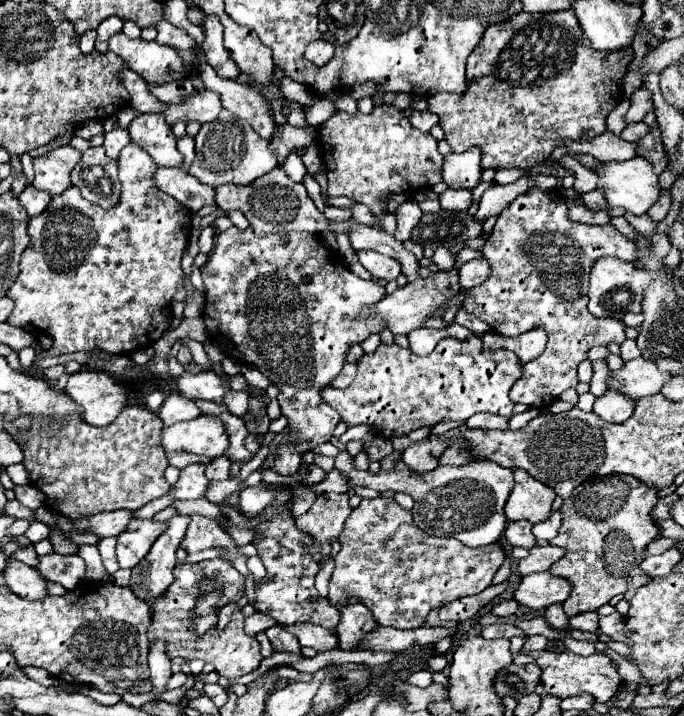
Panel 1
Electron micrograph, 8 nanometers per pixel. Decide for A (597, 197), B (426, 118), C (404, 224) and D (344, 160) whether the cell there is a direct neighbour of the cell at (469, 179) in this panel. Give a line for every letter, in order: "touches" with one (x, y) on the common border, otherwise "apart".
A: apart
B: apart
C: apart
D: touches (442, 168)

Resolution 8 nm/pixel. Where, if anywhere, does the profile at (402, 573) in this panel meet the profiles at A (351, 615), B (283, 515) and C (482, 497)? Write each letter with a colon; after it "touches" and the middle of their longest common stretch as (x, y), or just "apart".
A: touches (371, 612)
B: touches (331, 602)
C: touches (449, 536)

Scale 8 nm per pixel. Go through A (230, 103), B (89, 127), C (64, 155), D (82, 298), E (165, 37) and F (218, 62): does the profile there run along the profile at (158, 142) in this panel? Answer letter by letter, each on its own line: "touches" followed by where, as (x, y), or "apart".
A: apart
B: apart
C: apart
D: touches (145, 152)
E: apart
F: apart

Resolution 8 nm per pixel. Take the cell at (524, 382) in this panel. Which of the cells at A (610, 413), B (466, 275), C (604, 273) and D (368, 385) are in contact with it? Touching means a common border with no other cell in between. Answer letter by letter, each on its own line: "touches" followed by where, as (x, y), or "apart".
A: apart
B: touches (488, 273)
C: touches (588, 286)
D: touches (511, 386)

